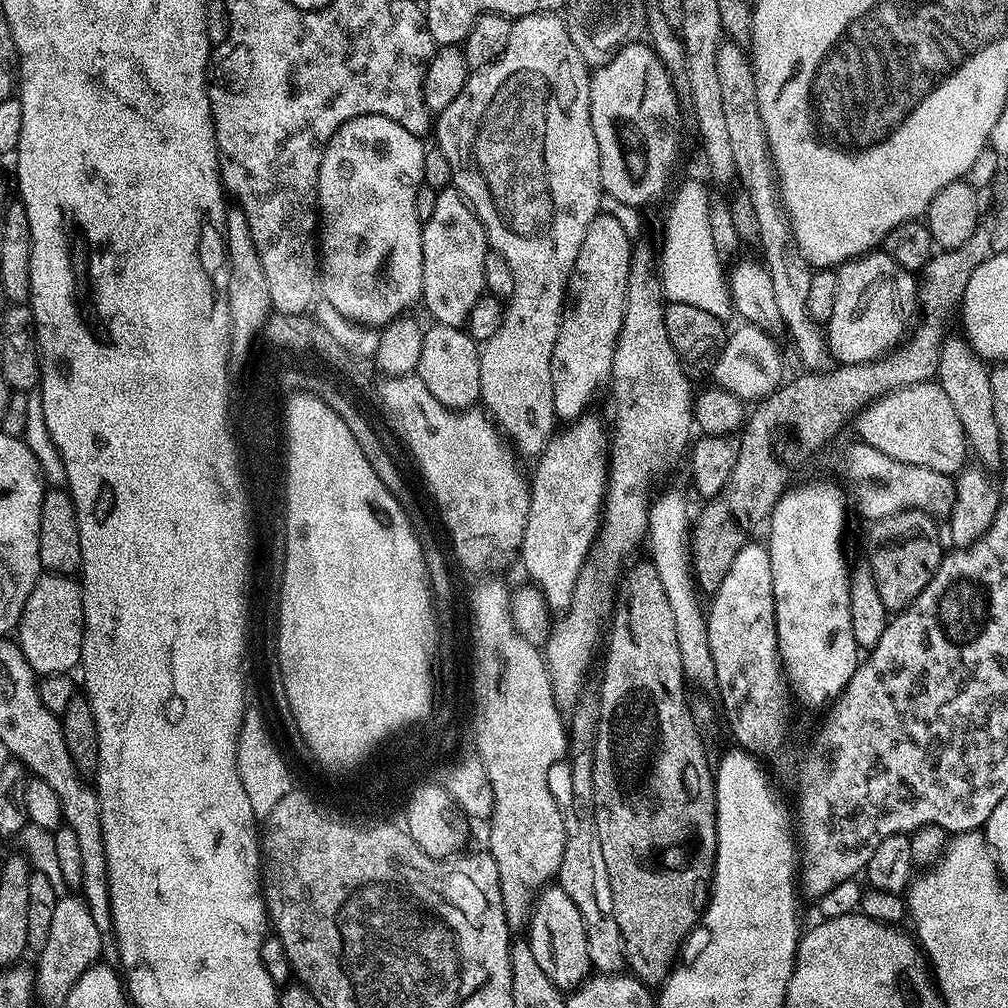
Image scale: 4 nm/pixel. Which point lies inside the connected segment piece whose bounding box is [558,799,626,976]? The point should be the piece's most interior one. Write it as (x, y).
(582, 874)

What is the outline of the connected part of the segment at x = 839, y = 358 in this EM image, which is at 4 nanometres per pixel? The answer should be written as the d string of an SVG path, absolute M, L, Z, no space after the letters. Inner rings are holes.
M873 250L863 256L857 256L848 263L839 265L836 272L838 278L838 295L834 298L834 314L830 314L830 322L826 325L826 352L832 356L837 365L861 364L877 360L892 351L905 339L909 331L908 319L912 311L917 311L916 285L917 277L906 271L894 258L890 258L882 250Z

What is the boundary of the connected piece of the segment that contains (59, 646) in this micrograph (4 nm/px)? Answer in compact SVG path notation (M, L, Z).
M41 575L40 579L36 581L34 590L30 590L24 608L20 611L19 632L20 649L26 662L30 662L30 666L36 671L37 677L55 672L71 673L79 665L84 641L84 607L79 583L72 576Z

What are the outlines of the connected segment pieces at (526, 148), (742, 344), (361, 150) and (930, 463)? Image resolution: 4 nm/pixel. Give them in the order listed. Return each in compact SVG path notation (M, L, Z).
M535 12L512 20L510 42L506 42L506 50L494 63L475 69L469 75L462 94L458 94L458 98L454 98L454 102L450 102L450 106L446 106L446 110L439 112L434 120L434 137L436 136L434 144L442 150L442 154L446 154L446 162L450 162L451 187L458 189L460 195L472 207L476 217L482 222L484 232L488 235L491 251L498 252L506 258L514 277L514 290L512 295L507 297L502 322L494 338L483 341L480 348L480 400L491 412L495 421L506 432L508 430L507 435L514 436L517 444L526 455L532 456L531 458L539 457L544 451L558 424L558 417L554 410L554 386L550 382L550 362L554 354L554 342L558 338L560 318L566 307L568 279L572 277L572 267L578 258L578 250L582 250L582 238L586 238L586 226L590 226L590 222L601 211L602 189L598 141L594 139L594 126L590 122L591 81L588 63L584 61L582 54L578 54L578 50L574 50L574 42L570 42L570 34L563 19L551 12Z
M747 322L739 325L741 328L731 329L730 335L725 339L724 349L712 366L710 373L715 387L721 388L737 396L745 402L759 402L764 397L780 387L784 376L784 364L780 361L780 348L775 344L769 333L756 328Z
M356 116L337 128L332 139L324 146L324 157L320 163L320 173L316 183L316 198L318 201L318 288L322 297L338 310L348 321L361 326L386 326L390 321L403 317L404 312L412 303L419 301L424 295L422 290L422 221L414 210L414 194L424 183L425 141L421 137L410 134L406 126L398 126L385 116Z
M939 382L887 392L863 409L855 417L855 424L860 435L857 437L863 443L874 446L874 450L882 450L886 458L910 462L910 466L926 466L930 470L956 474L965 467L964 459L970 456L962 422L958 422L958 413Z

